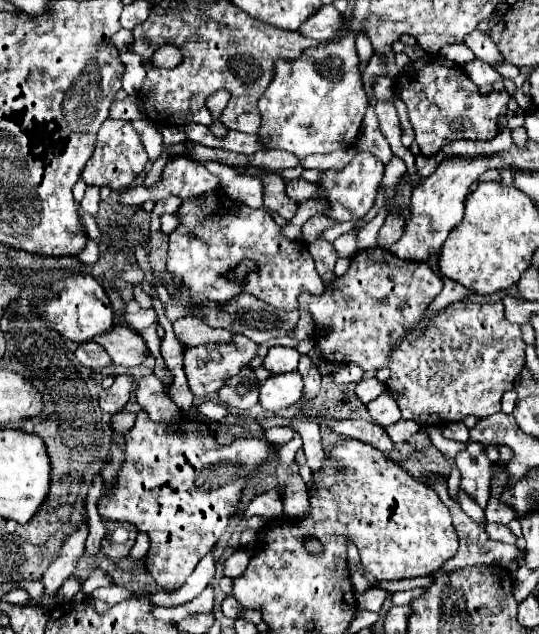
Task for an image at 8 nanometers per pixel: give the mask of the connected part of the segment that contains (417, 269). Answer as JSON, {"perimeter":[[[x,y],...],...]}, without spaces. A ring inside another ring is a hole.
{"perimeter":[[[370,248],[370,250],[360,250],[354,256],[348,272],[336,278],[334,288],[326,288],[326,292],[320,296],[302,294],[298,302],[300,302],[300,308],[306,308],[312,312],[316,326],[330,328],[328,334],[318,336],[314,340],[314,344],[322,350],[324,360],[332,364],[358,364],[366,372],[376,372],[388,360],[394,344],[416,326],[418,318],[424,316],[426,306],[438,296],[440,290],[442,290],[442,280],[430,270],[428,262],[400,260],[390,250]]]}

